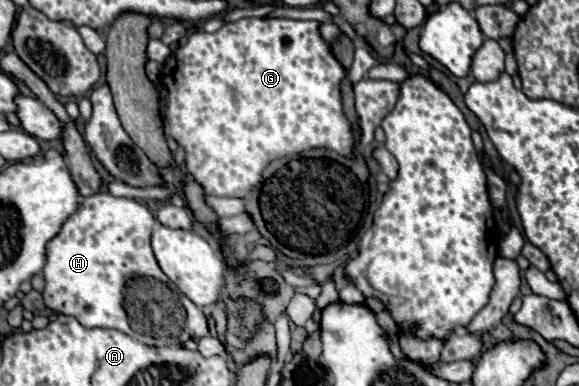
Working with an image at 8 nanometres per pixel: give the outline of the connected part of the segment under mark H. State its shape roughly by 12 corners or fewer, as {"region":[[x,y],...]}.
{"region":[[84,197],[48,245],[46,307],[152,347],[208,337],[164,279],[152,213]]}

